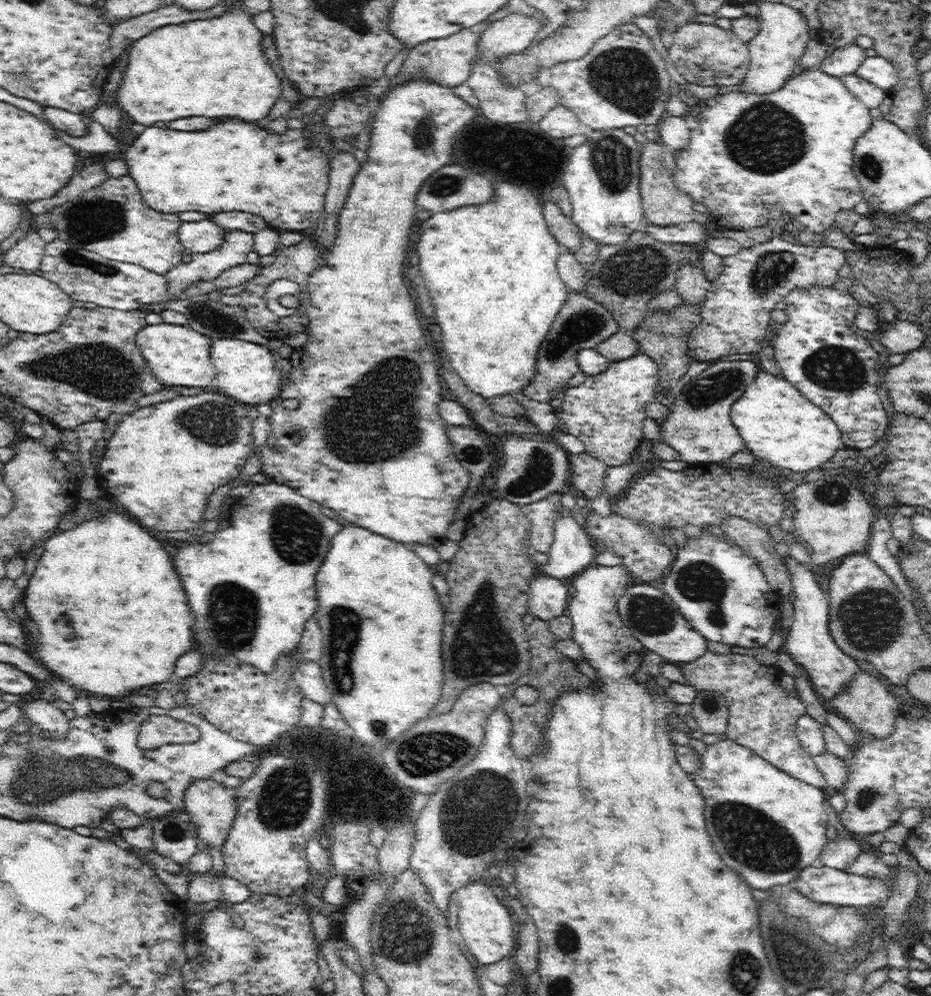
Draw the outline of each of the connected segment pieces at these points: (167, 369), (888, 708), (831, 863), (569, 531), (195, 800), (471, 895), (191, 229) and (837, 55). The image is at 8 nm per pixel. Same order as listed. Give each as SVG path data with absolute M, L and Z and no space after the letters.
M170 323L152 324L138 331L136 343L146 359L146 365L164 384L174 386L208 386L216 374L210 364L210 348L213 340L187 325Z
M862 668L854 674L852 682L830 700L828 711L844 716L854 725L861 737L875 736L876 738L888 738L894 732L896 718L898 718L900 698L888 691L888 687L882 682L882 678L863 671Z
M850 835L846 839L838 836L824 845L822 852L819 854L819 859L822 864L830 868L845 871L846 868L850 868L850 865L861 852L858 841L850 837Z
M562 506L560 514L561 518L555 521L554 541L548 552L550 559L544 566L539 567L539 572L546 573L556 579L564 580L569 577L578 576L578 573L594 563L594 559L596 558L596 545L588 535L586 535L584 525L578 525L578 522L568 508Z
M211 778L193 780L185 792L185 809L197 831L200 848L206 850L216 847L216 850L221 850L238 812L238 801L234 791Z
M486 880L476 881L468 886L460 887L454 894L458 902L458 926L466 940L464 946L470 948L470 952L477 958L480 965L492 964L508 956L514 948L514 936L512 936L513 919L508 910L498 902L500 898L492 894L488 886L484 886Z
M210 217L198 222L183 222L178 228L178 237L188 253L212 252L224 240L223 229Z
M855 42L855 44L850 44L842 49L837 48L833 54L826 56L818 69L822 73L836 78L854 75L866 58L865 50Z

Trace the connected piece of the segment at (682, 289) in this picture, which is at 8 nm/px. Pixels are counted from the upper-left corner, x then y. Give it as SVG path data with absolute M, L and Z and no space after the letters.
M685 261L678 272L678 280L674 289L683 304L696 306L696 304L701 305L704 302L710 283L700 264L696 265L694 261Z

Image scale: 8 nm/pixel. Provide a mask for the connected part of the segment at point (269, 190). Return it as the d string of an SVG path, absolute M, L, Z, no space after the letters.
M224 120L224 122L218 122L214 128L206 130L206 132L178 132L174 128L156 128L156 126L150 126L146 128L138 138L134 139L131 144L123 144L124 159L127 164L128 176L132 177L136 187L141 192L142 198L144 198L144 204L153 208L156 212L188 212L188 210L198 210L205 215L211 216L215 213L226 212L226 210L249 212L250 214L257 214L261 216L272 228L280 228L282 231L301 231L305 228L316 228L318 219L324 208L325 194L329 186L329 157L322 152L319 148L316 148L311 144L311 140L303 134L303 129L289 129L282 132L282 134L272 134L265 127L259 127L258 122L250 123L243 120Z

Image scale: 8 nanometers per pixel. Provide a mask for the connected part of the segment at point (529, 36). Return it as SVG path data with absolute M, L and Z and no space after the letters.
M510 12L484 30L477 57L483 56L494 66L502 56L520 54L529 48L542 27L540 19L534 15Z

